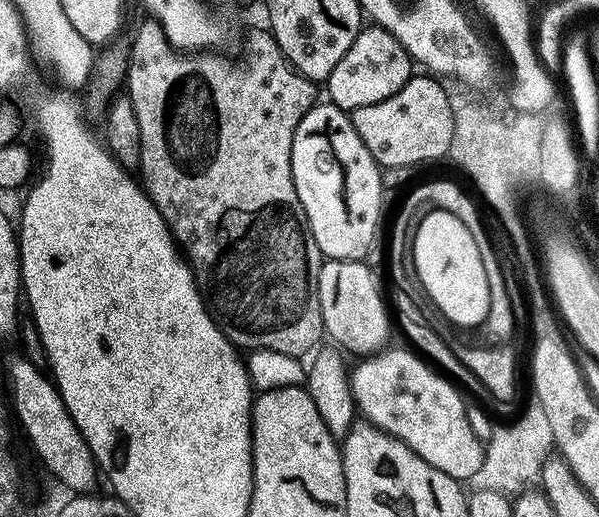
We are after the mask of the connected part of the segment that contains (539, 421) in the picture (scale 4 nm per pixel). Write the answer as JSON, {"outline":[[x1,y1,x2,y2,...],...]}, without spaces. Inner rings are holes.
{"outline":[[536,397,531,398,530,401,511,432,506,425,494,426,492,435,484,445,485,457,481,461,481,467,466,482,469,492,494,490,514,495,527,486,526,481,541,474,544,462,553,452,554,436,543,404]]}

